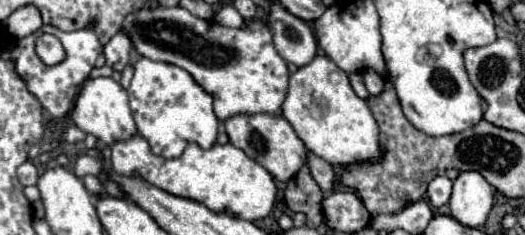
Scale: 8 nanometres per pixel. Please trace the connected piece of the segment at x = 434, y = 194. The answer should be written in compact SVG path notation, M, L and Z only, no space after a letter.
M434 177L428 183L428 199L436 207L442 207L444 203L448 203L450 193L452 193L452 181L448 177Z

